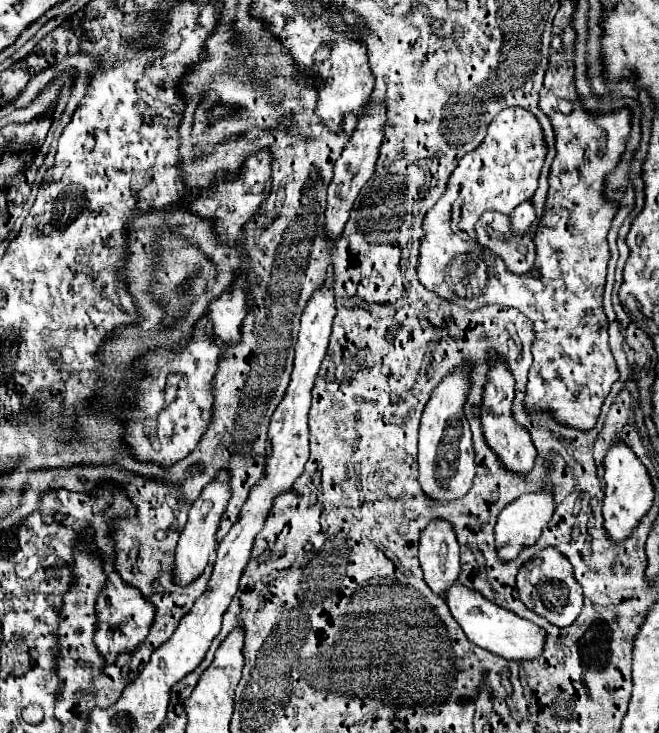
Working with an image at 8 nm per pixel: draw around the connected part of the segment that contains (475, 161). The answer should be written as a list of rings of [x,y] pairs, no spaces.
[[[513,106],[501,110],[493,118],[493,122],[487,128],[485,140],[459,160],[457,168],[449,178],[443,198],[427,212],[423,220],[423,240],[419,246],[417,278],[429,292],[435,292],[439,298],[445,298],[447,302],[459,304],[467,310],[479,308],[475,300],[459,302],[459,298],[455,298],[455,294],[451,292],[451,286],[445,276],[445,266],[455,256],[455,228],[469,228],[455,222],[465,222],[465,218],[469,222],[469,218],[473,218],[476,224],[481,214],[487,210],[509,214],[515,206],[519,206],[519,202],[531,200],[531,196],[537,190],[537,180],[545,156],[547,142],[543,128],[529,110]]]

